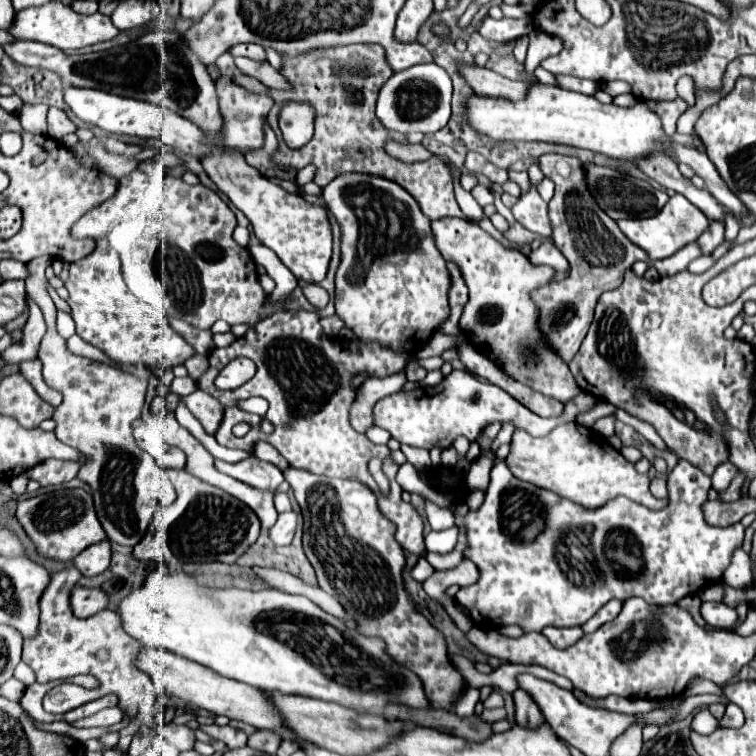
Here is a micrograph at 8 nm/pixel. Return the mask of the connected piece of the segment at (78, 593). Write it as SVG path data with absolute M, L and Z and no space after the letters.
M75 587L71 593L71 607L75 617L87 619L109 605L109 595L103 589L87 589L87 587Z

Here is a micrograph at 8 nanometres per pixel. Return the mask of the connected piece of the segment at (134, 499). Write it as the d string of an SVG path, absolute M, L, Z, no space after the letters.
M37 257L29 261L25 285L27 295L39 303L47 323L47 333L39 349L43 379L49 387L59 389L63 395L63 403L53 413L53 421L57 423L57 439L87 455L87 463L81 463L77 477L89 483L93 489L95 511L107 533L107 539L119 545L135 547L135 543L143 539L157 509L157 499L151 493L153 477L165 475L155 459L143 451L133 437L133 421L141 417L145 403L145 383L127 371L67 351L55 329L57 309L47 291L49 281L45 277L45 269L49 265L49 257Z

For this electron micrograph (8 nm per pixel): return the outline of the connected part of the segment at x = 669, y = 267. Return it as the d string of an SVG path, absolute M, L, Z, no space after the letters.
M691 243L687 247L683 247L683 251L677 251L677 255L671 255L667 259L661 261L653 261L653 267L659 271L659 277L671 277L683 269L687 269L687 265L697 259L701 255L697 243Z

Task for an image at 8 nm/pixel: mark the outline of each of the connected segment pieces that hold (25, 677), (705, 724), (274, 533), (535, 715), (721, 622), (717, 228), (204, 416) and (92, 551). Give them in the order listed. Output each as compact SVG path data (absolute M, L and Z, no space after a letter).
M19 663L17 669L15 669L15 679L19 679L23 685L29 687L29 685L35 681L35 673L33 673L33 669L31 669L29 665Z
M699 711L695 717L693 717L693 723L691 723L691 729L699 735L711 735L711 731L717 729L717 719L707 711Z
M295 511L281 513L277 523L273 525L273 529L269 531L269 537L273 539L275 545L289 545L293 535L295 535L295 527L297 527L297 515L295 515Z
M517 689L513 693L513 699L515 699L517 725L521 725L521 727L537 727L537 725L541 725L545 721L543 713L539 711L539 705L531 699L529 693L525 693L523 689Z
M703 603L701 615L711 627L717 629L735 629L739 621L737 611L725 603Z
M711 221L711 227L697 239L699 247L703 247L703 255L711 255L723 243L723 223Z
M195 391L187 397L183 397L183 403L185 407L199 419L199 423L203 425L203 429L209 433L209 435L215 435L217 427L219 427L219 421L223 417L223 407L221 403L215 401L215 397L203 393L203 391Z
M105 539L101 543L91 545L85 551L81 551L73 559L73 567L77 567L83 577L95 577L109 567L109 559L111 559L111 545Z

